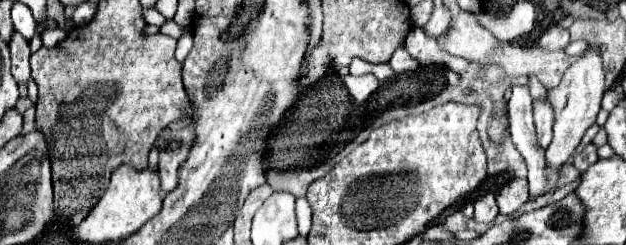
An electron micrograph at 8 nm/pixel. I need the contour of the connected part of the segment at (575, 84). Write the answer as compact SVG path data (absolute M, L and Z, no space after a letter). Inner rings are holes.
M589 50L585 56L575 60L575 64L571 64L569 70L565 72L561 84L555 90L549 90L549 102L553 104L555 110L555 124L553 124L553 142L545 152L547 168L559 172L563 164L573 156L585 130L595 124L597 112L601 110L603 92L605 92L605 66L595 50Z

